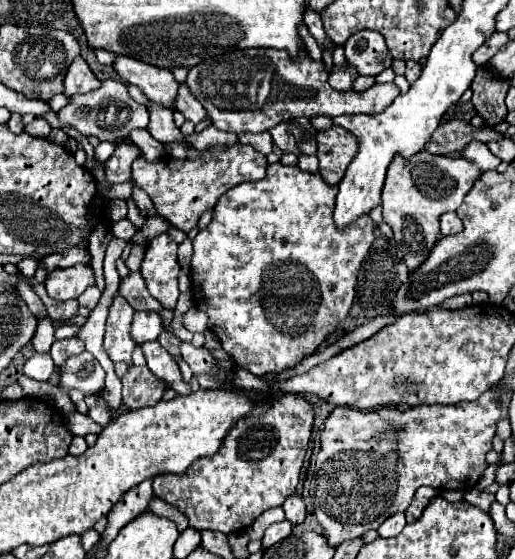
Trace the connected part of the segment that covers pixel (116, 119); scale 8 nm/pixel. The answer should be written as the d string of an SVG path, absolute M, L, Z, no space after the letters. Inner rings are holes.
M104 80L102 86L88 94L78 94L70 98L70 104L58 112L58 118L64 124L74 126L84 136L96 136L98 140L114 142L116 138L128 136L134 128L146 128L148 126L148 110L146 106L134 102L122 82L116 80ZM80 110L86 110L84 114Z

